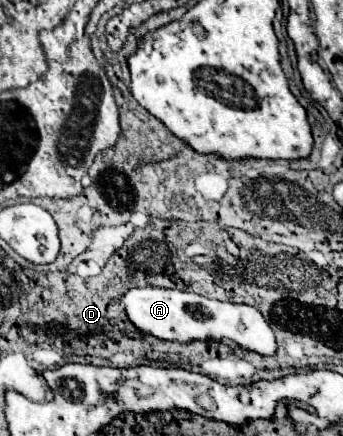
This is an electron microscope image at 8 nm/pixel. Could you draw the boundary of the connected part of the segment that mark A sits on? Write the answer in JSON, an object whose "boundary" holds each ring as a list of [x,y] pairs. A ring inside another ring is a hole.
{"boundary":[[[131,288],[121,298],[129,320],[135,324],[137,330],[151,334],[159,340],[171,342],[193,342],[193,340],[231,340],[245,350],[253,350],[261,356],[275,356],[277,340],[275,332],[263,318],[263,314],[247,304],[233,304],[233,302],[219,302],[209,300],[205,296],[181,290],[167,290],[167,288]]]}

